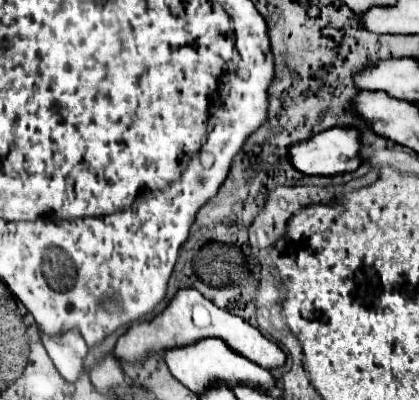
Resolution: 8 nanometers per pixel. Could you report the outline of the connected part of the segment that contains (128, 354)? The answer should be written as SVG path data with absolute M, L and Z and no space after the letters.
M197 289L177 291L177 295L171 299L171 303L167 305L167 309L161 315L157 315L155 319L151 319L147 323L133 323L129 327L129 331L117 341L113 355L121 363L137 365L137 363L143 363L149 353L165 353L169 349L177 349L177 347L183 347L183 345L189 345L189 343L195 343L195 341L201 341L207 337L225 339L225 343L229 343L229 347L233 347L233 351L237 351L239 355L245 355L249 361L253 361L259 367L265 367L269 371L285 365L285 353L273 341L263 337L259 333L259 329L251 327L241 317L231 315L231 313L219 309L217 305L213 305Z

